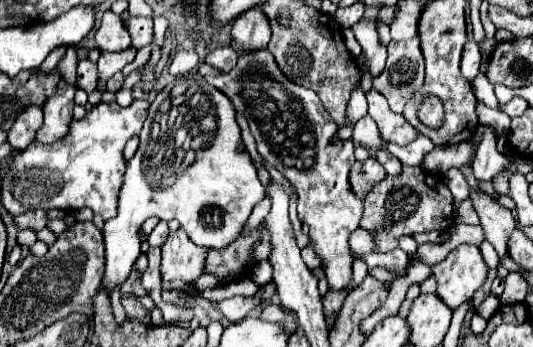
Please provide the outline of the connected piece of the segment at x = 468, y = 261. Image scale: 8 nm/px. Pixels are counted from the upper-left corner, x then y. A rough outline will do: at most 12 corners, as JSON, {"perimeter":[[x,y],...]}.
{"perimeter":[[478,246],[431,265],[437,295],[457,309],[485,283]]}

